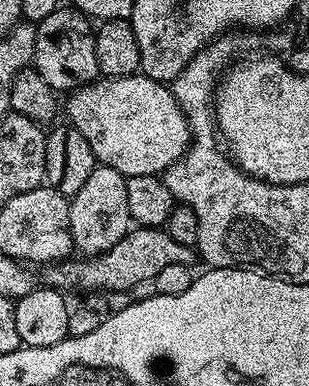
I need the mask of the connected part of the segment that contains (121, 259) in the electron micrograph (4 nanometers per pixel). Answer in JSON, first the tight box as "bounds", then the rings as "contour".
{"bounds":[44,228,194,292],"contour":[[[132,228],[124,238],[118,240],[113,247],[103,254],[89,257],[84,262],[63,260],[49,265],[44,278],[49,287],[69,292],[75,286],[84,290],[132,290],[143,282],[159,276],[163,270],[171,266],[184,266],[191,260],[194,250],[191,246],[178,244],[178,240],[170,240],[168,231],[163,228]]]}

